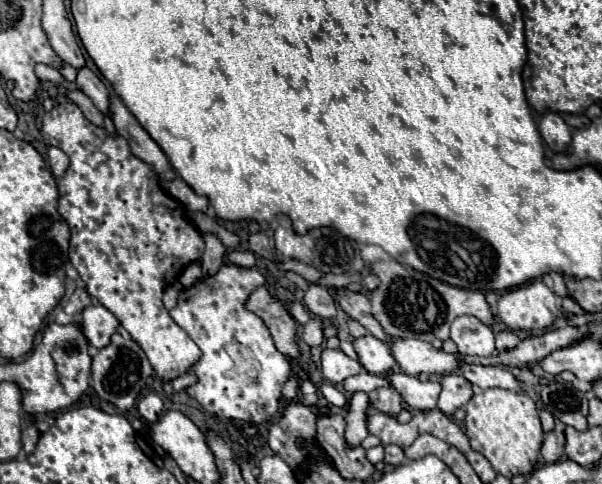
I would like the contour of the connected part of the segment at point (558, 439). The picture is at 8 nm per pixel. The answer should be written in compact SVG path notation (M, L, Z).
M556 421L556 427L550 433L546 433L544 443L542 443L542 457L546 463L558 461L564 455L564 441L566 441L564 425Z

